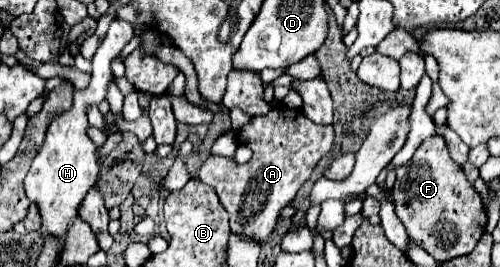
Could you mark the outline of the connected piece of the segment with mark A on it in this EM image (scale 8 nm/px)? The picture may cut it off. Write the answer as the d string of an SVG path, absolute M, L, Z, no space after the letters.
M274 106L264 116L252 116L236 134L238 144L250 148L254 154L246 164L236 164L222 156L210 156L200 168L200 180L212 186L230 214L230 228L236 234L252 236L258 242L266 242L268 234L276 228L278 214L288 206L300 186L310 178L314 166L334 146L334 128L318 126L304 118L298 110Z

